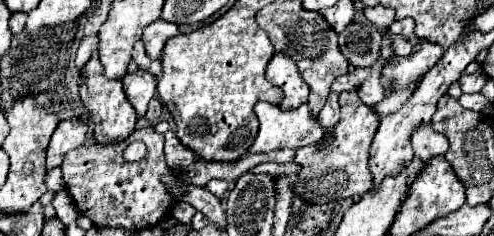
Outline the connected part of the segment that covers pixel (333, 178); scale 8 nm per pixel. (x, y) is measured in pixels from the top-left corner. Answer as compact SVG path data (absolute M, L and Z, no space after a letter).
M343 92L339 96L339 104L341 120L333 128L335 140L327 148L299 148L295 156L295 162L303 168L295 182L295 194L309 204L325 204L339 198L359 198L373 186L373 176L369 172L369 144L377 132L379 116L371 106L363 104L355 92Z

